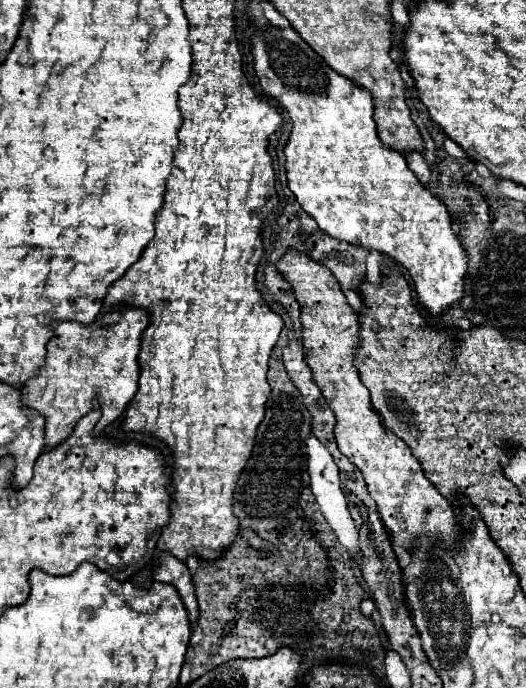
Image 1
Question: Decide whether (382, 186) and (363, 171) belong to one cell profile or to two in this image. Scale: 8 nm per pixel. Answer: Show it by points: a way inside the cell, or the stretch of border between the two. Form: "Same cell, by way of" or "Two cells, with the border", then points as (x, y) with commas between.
Same cell, by way of (374, 177)

